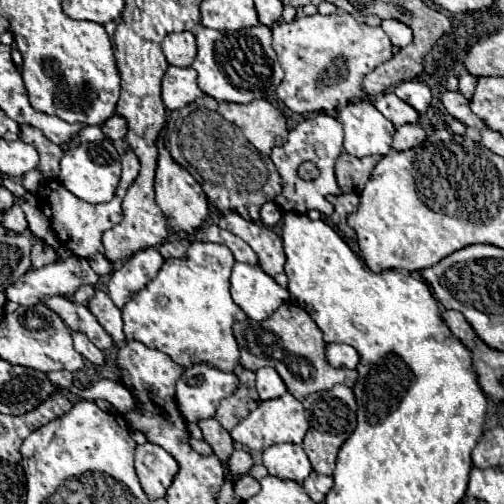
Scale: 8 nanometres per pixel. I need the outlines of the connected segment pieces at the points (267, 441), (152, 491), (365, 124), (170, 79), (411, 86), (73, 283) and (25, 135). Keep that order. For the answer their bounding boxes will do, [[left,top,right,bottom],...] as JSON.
[[230,393,308,451],[136,443,176,499],[338,101,394,157],[162,67,204,109],[394,81,432,113],[6,257,98,305],[20,125,64,179]]

